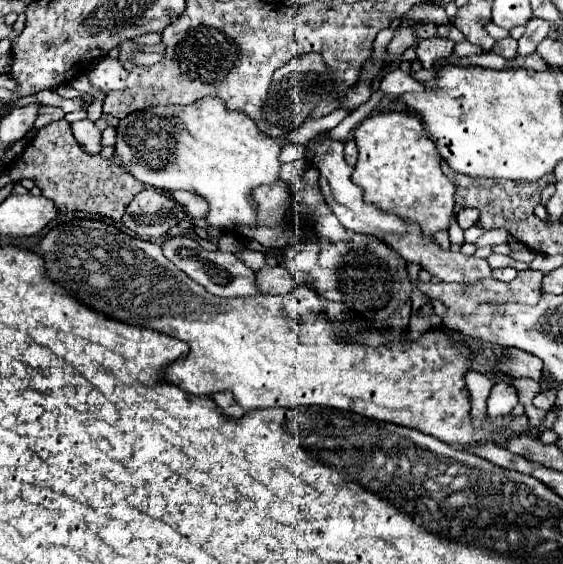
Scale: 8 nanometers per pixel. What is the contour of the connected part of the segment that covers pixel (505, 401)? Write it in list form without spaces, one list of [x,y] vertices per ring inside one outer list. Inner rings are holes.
[[[495,384],[489,398],[487,398],[487,414],[493,418],[493,416],[503,416],[503,414],[509,414],[515,406],[519,404],[519,398],[517,398],[517,390],[509,384]]]

